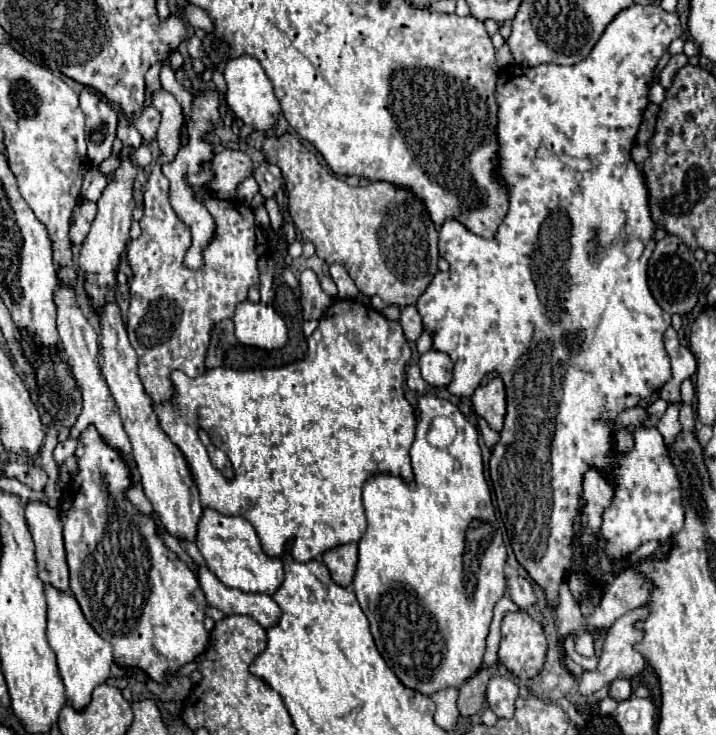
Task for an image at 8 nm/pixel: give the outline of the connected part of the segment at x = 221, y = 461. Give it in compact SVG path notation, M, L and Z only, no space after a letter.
M198 430L198 436L200 436L202 444L206 446L212 464L214 464L214 466L216 466L216 468L226 476L226 480L232 480L232 478L234 478L234 470L232 470L232 464L230 464L228 456L226 456L220 448L216 448L216 446L210 442L210 436L208 436L204 430Z

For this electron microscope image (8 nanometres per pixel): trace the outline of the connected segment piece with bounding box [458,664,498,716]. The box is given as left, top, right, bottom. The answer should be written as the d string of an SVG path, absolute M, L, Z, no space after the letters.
M492 664L486 670L480 670L474 678L466 680L460 686L460 698L458 698L458 710L462 716L472 716L482 708L484 702L484 692L488 686L488 680L496 674L498 664Z

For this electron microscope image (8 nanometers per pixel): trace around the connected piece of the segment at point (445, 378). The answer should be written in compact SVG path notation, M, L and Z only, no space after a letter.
M430 350L420 356L420 368L422 368L422 378L432 384L432 386L448 386L452 380L452 360L448 354Z

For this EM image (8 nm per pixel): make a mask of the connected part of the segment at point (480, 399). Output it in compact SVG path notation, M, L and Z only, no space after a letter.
M492 378L486 386L478 386L472 394L474 412L480 414L492 430L500 432L506 416L506 388L502 378Z

